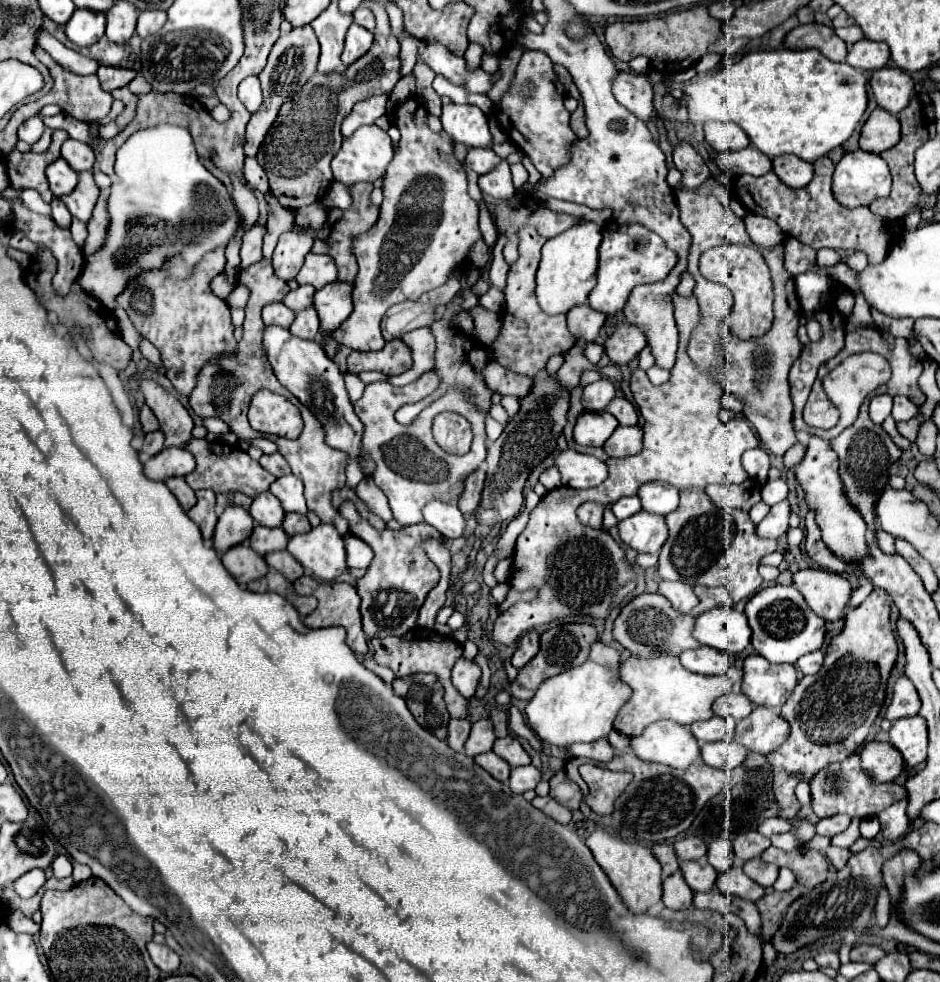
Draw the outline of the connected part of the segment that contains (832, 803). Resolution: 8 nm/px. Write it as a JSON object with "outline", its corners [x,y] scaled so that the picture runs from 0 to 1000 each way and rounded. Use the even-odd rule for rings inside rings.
{"outline":[[[914,768],[903,770],[899,776],[893,776],[890,780],[882,780],[882,784],[876,784],[865,792],[863,796],[863,809],[865,809],[865,827],[871,833],[888,831],[888,829],[903,829],[907,833],[924,833],[933,831],[937,825],[948,821],[950,817],[959,815],[965,804],[963,800],[956,800],[952,796],[929,796],[914,780]]]}

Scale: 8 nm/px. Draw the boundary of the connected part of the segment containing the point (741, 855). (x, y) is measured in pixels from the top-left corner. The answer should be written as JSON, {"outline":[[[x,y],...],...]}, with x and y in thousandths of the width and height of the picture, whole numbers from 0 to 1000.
{"outline":[[[793,847],[780,855],[780,868],[788,878],[807,874],[814,864],[820,862],[820,855],[810,851],[807,847]]]}

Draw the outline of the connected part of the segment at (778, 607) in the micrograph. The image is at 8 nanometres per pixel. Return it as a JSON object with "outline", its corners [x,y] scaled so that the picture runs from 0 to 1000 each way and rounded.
{"outline":[[[816,597],[807,601],[793,617],[793,627],[801,642],[799,656],[803,664],[822,676],[846,676],[852,668],[873,660],[878,652],[878,631],[861,621],[850,601],[844,597]]]}

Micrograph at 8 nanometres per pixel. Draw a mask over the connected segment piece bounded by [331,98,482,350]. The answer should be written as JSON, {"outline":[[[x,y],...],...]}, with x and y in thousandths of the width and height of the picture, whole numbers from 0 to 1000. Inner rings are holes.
{"outline":[[[435,100],[422,108],[420,126],[427,132],[427,143],[416,167],[412,169],[405,218],[395,234],[382,238],[376,244],[376,261],[380,257],[382,269],[382,279],[376,293],[376,318],[361,334],[356,334],[356,340],[352,340],[359,346],[359,350],[371,352],[373,356],[405,356],[405,324],[410,322],[410,318],[418,310],[444,305],[459,293],[471,291],[478,285],[478,277],[497,265],[501,251],[513,242],[507,230],[507,206],[501,204],[498,198],[497,177],[482,157],[482,147],[471,136],[459,134],[452,122],[454,112],[441,100]]]}

